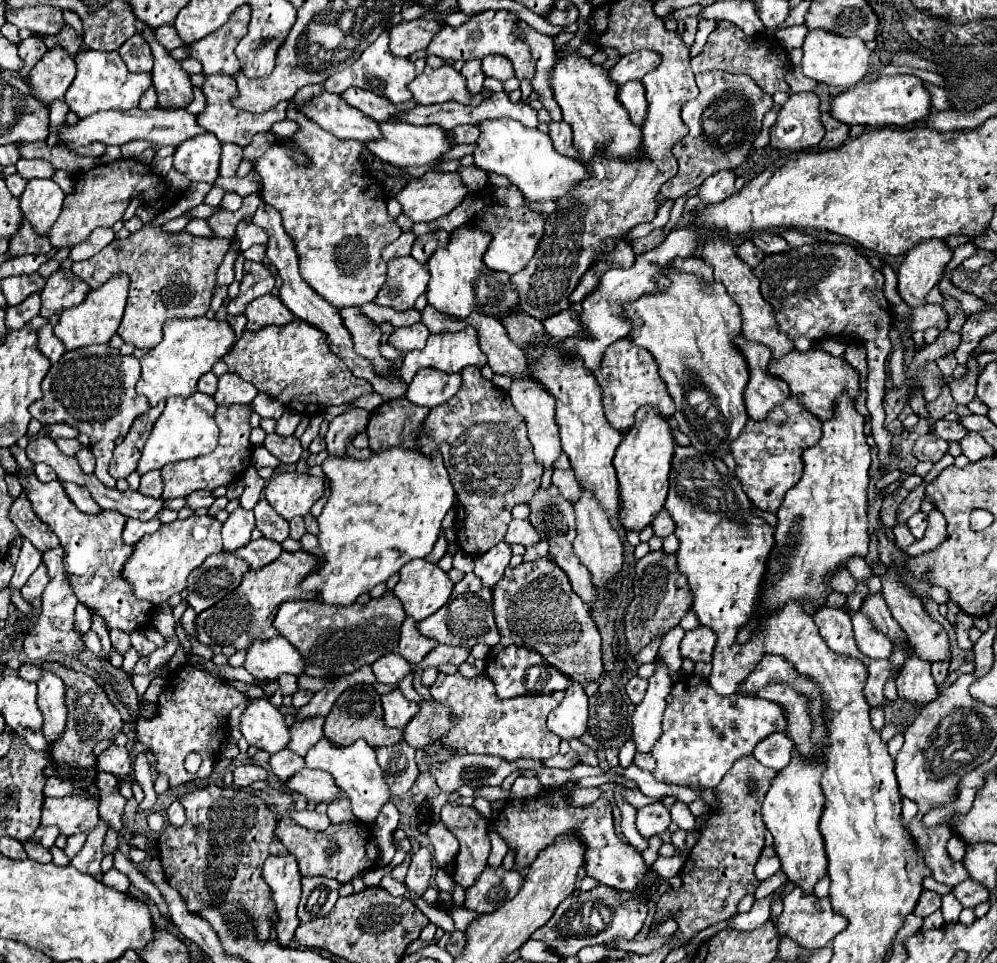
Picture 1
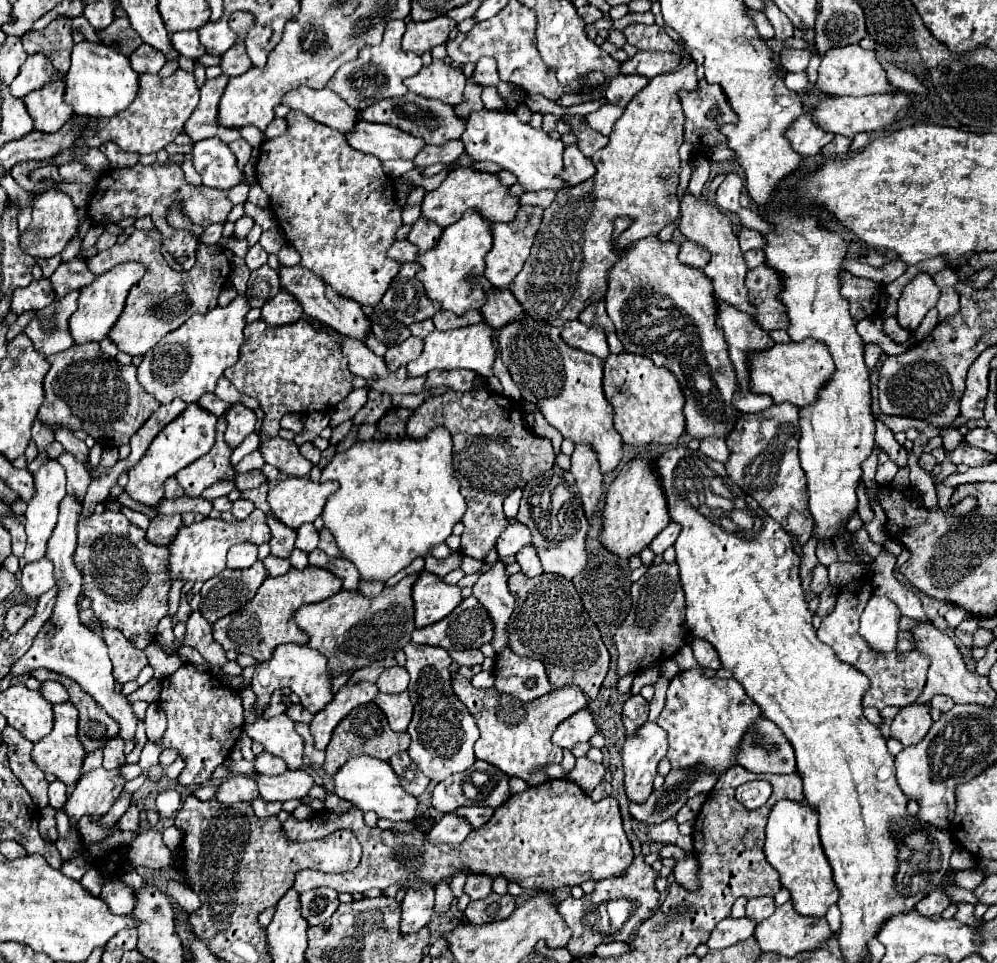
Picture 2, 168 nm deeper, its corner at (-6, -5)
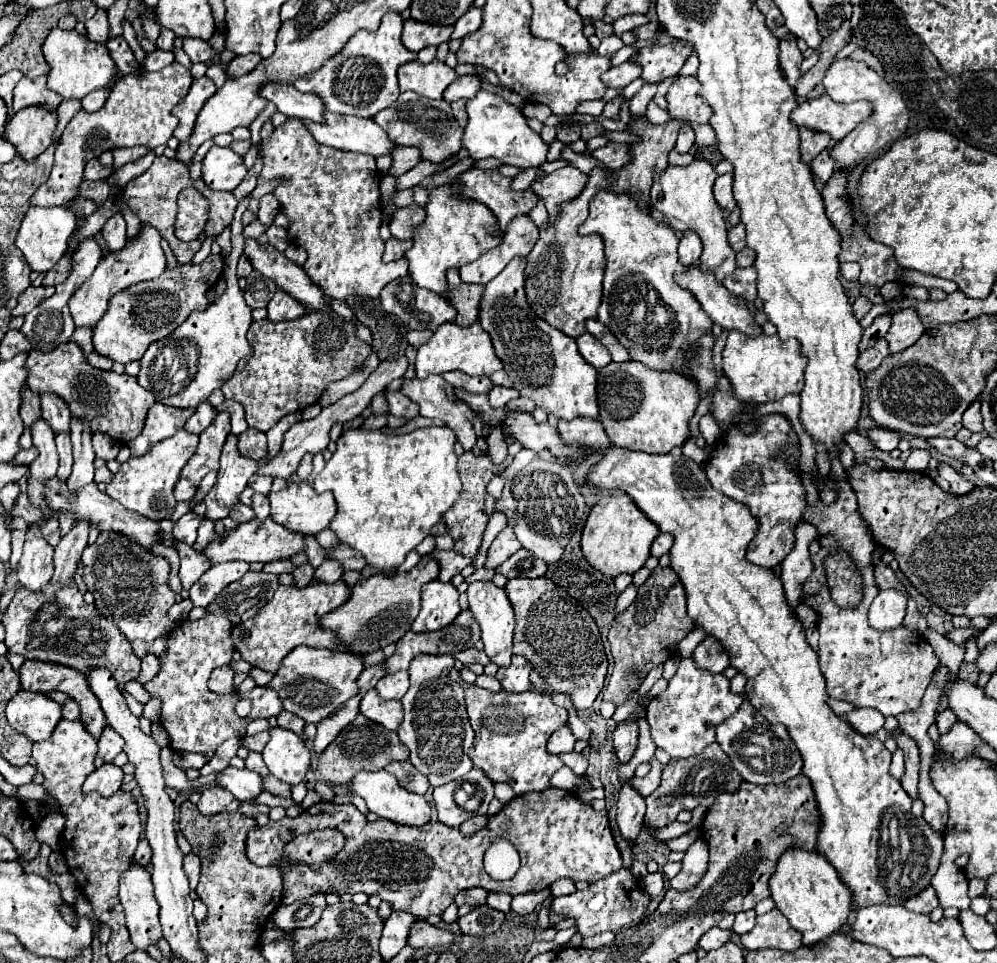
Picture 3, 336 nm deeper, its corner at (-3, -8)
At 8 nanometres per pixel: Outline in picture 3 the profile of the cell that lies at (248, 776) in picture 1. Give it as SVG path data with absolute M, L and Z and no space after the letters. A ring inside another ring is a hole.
M213 785L201 791L197 807L203 815L215 815L223 811L237 811L241 807L241 801L235 799L229 791L223 791L219 785Z

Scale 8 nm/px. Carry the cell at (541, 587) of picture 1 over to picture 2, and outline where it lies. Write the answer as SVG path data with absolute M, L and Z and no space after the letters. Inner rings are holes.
M518 572L510 576L508 586L516 596L514 616L508 624L508 646L520 656L542 660L554 688L576 684L590 700L596 700L609 670L610 653L600 638L596 624L584 612L582 600L572 582L562 580L562 576L542 574L538 578L528 578Z

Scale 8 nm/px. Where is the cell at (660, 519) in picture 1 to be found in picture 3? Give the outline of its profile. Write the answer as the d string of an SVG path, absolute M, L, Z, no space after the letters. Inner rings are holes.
M661 533L661 535L653 541L653 545L651 545L651 555L659 559L661 555L669 553L671 545L673 545L673 537L671 537L671 535L667 535L667 533Z

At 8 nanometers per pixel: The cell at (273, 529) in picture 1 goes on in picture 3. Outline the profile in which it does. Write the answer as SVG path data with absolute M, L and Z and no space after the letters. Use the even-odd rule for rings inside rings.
M283 559L283 561L279 561L279 563L267 563L267 565L263 567L263 571L265 571L265 573L277 573L277 575L281 575L281 573L291 573L291 571L293 571L293 563L291 563L289 559Z

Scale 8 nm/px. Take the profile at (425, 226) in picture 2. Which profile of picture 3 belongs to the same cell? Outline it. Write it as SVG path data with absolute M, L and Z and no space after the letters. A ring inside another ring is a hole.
M411 205L405 209L397 209L391 217L389 229L391 235L395 239L411 239L411 235L415 235L415 227L419 227L419 223L423 223L425 219L425 211L419 205Z

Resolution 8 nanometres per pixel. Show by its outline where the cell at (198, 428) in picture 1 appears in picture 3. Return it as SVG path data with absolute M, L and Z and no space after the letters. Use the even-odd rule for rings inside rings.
M179 429L173 437L155 443L143 457L131 457L127 463L123 463L119 473L107 485L107 495L123 503L123 507L137 511L139 515L149 517L153 521L171 517L173 507L177 505L177 501L173 499L173 487L179 479L183 465L197 451L197 443L199 435L191 435L185 429Z

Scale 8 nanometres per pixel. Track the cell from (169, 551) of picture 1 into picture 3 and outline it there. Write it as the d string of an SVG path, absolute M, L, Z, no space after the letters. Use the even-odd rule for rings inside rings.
M267 517L265 521L251 519L247 523L239 523L235 529L231 529L227 533L225 539L215 535L215 539L201 551L201 555L205 555L211 561L211 565L223 563L223 561L235 561L235 559L241 559L241 561L247 561L247 563L251 563L251 561L269 563L269 561L275 561L275 559L291 557L299 551L305 551L303 535L295 533L295 531L289 531L283 525L275 523L271 517Z

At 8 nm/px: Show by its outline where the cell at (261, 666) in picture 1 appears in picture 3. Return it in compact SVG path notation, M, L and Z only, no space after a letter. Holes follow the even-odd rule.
M295 647L295 651L291 651L287 659L283 659L279 671L275 671L273 679L265 685L265 689L277 691L283 701L283 707L299 715L305 723L319 723L357 693L355 681L361 671L363 659L359 655L349 655L331 649Z

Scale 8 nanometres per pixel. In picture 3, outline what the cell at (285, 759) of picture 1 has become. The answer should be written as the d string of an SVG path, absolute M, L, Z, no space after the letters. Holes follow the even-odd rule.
M251 751L249 755L247 755L247 759L245 759L245 765L247 765L247 769L249 771L255 771L255 773L259 773L261 777L269 777L271 773L267 771L267 765L263 763L263 757L261 757L261 753L255 753L255 751Z

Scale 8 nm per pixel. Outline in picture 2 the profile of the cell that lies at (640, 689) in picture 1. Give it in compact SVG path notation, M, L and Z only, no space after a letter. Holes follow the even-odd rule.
M640 694L630 696L622 708L622 722L626 728L626 738L636 736L638 728L646 722L646 718L648 718L648 702Z

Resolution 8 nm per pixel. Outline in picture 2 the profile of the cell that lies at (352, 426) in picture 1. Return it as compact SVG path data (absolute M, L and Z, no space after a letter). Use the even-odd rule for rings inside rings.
M368 392L368 402L354 416L354 424L376 424L392 408L392 396L380 392Z

